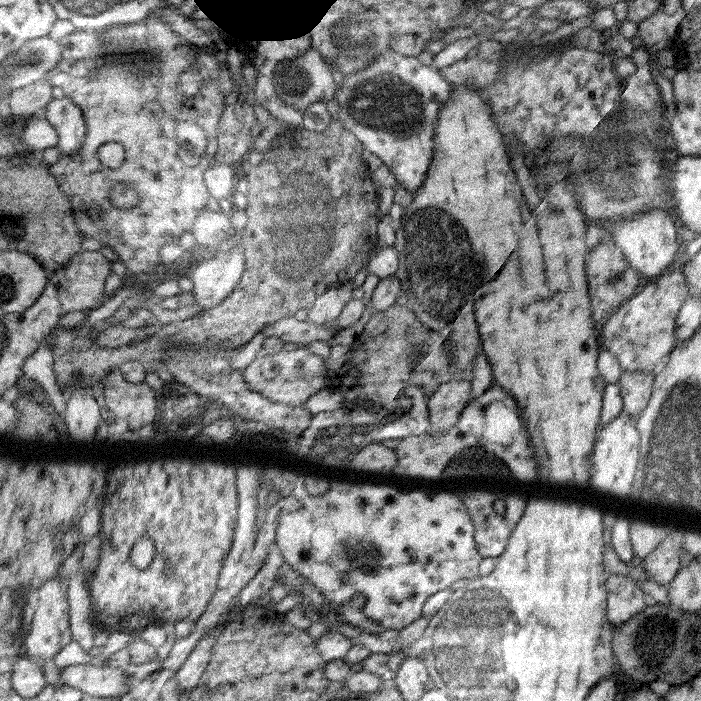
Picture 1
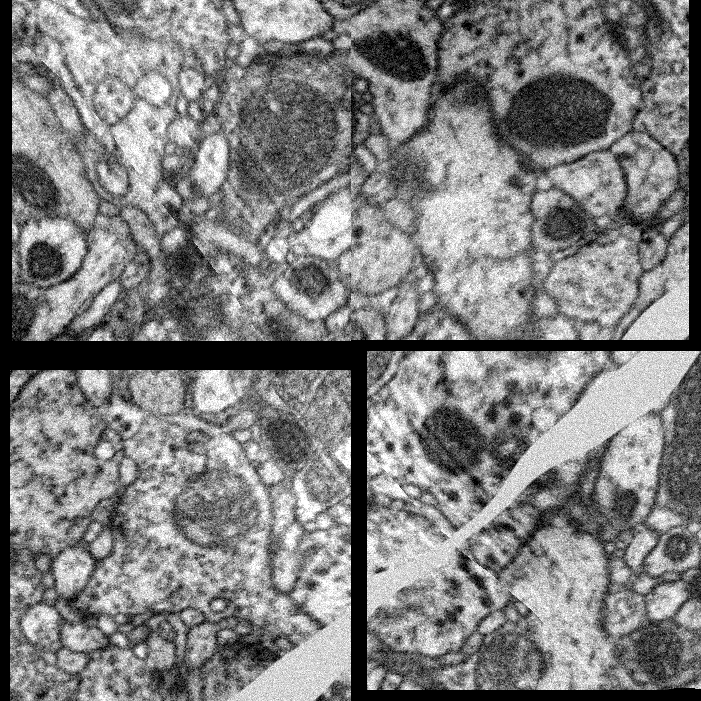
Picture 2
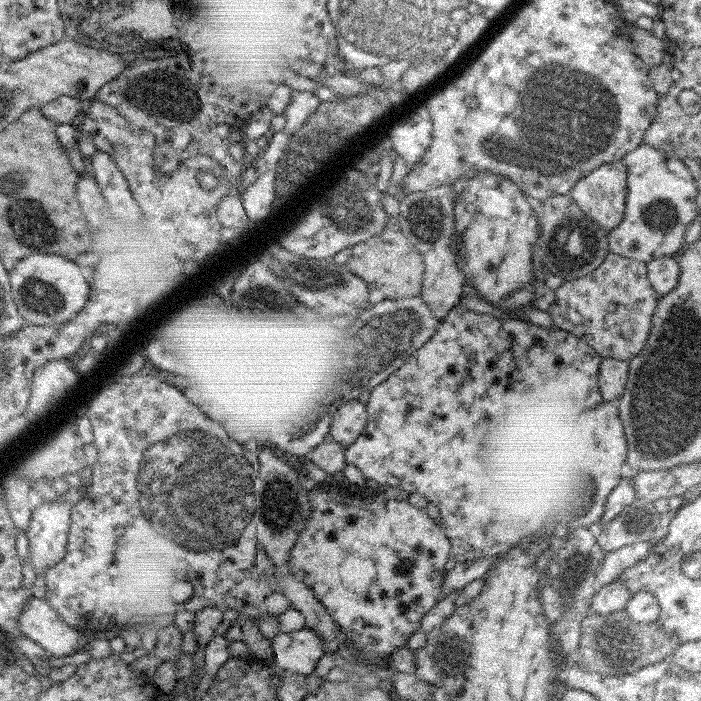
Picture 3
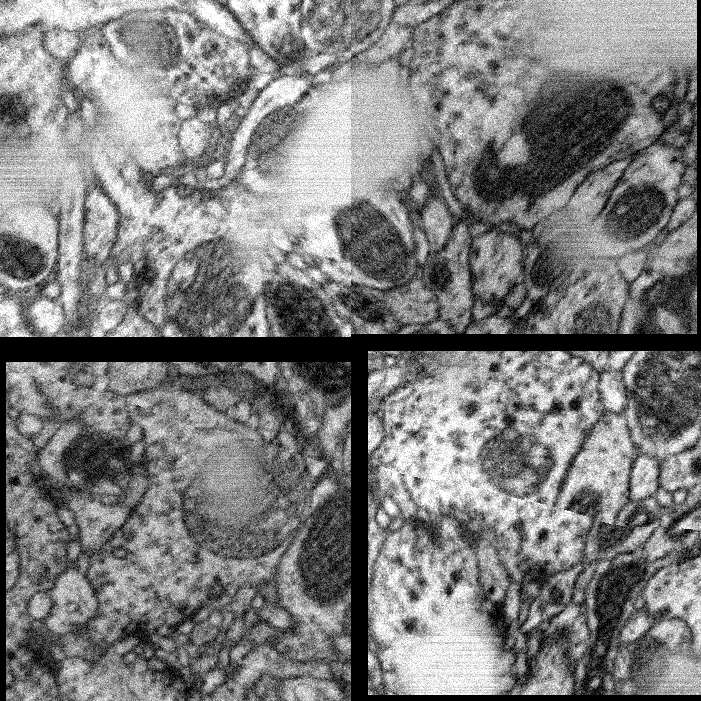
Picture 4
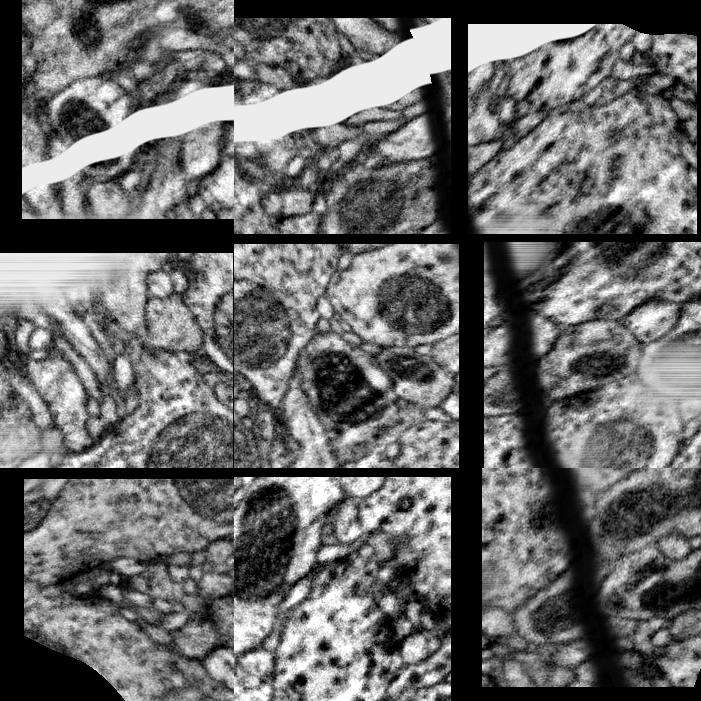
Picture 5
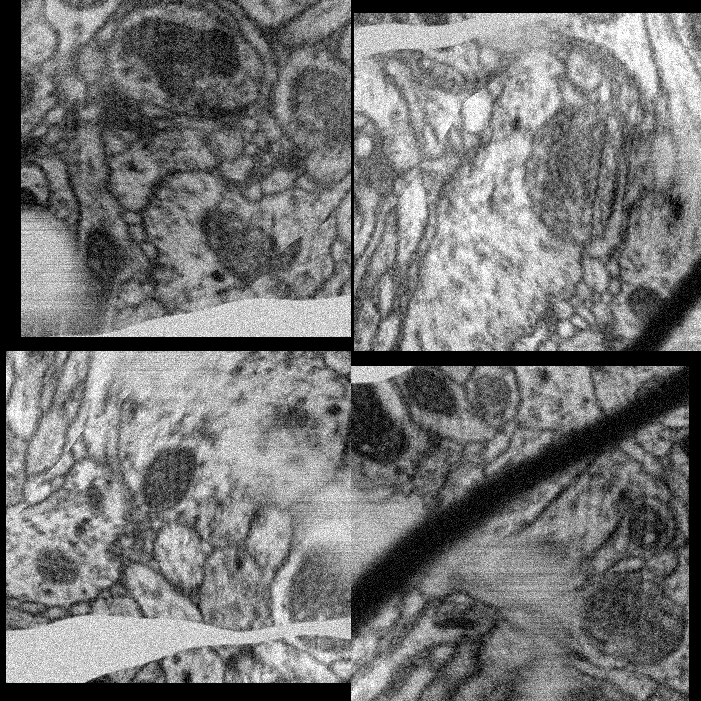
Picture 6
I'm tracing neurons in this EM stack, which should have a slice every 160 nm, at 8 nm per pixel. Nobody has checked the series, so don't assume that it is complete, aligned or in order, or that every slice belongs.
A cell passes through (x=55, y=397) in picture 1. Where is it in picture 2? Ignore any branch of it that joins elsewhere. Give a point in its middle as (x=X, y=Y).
(x=97, y=314)

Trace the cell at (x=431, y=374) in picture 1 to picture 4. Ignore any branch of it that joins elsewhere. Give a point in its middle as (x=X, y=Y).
(x=416, y=306)

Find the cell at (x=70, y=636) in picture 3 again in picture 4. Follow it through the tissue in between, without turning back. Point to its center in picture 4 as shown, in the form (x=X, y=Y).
(x=74, y=603)

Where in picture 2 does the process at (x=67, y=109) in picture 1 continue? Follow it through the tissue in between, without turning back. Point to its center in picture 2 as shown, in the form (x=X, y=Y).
(x=47, y=51)

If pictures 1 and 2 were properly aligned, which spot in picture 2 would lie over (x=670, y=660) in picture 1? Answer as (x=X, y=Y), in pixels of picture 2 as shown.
(x=687, y=669)

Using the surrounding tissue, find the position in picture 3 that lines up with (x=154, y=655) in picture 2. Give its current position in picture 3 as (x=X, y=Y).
(x=148, y=666)

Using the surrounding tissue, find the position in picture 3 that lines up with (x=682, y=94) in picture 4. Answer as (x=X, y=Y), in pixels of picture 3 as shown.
(x=659, y=87)

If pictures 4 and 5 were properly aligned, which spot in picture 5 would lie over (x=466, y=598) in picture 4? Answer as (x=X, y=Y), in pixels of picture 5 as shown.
(x=370, y=625)

